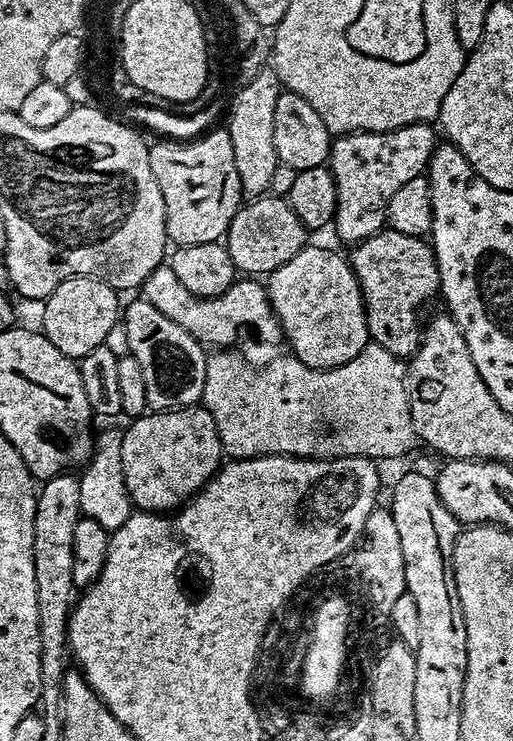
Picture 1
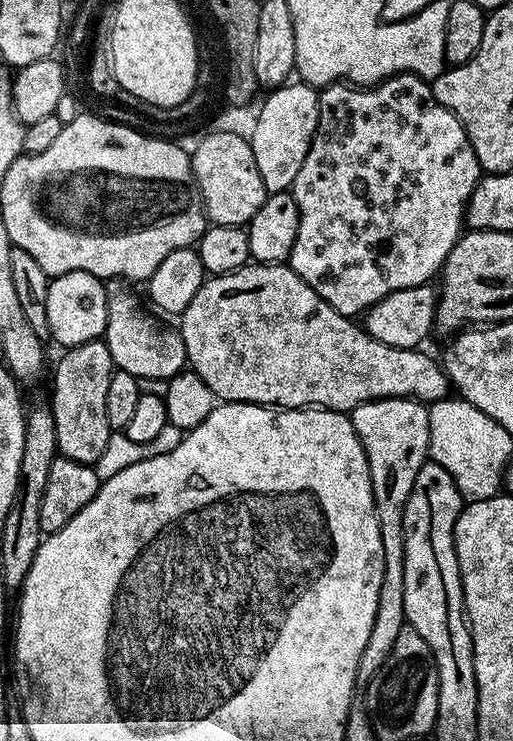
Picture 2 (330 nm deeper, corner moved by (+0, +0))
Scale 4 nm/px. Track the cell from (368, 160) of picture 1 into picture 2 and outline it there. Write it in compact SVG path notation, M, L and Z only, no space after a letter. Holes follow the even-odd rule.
M399 72L396 76L387 76L385 80L371 86L349 86L347 83L337 82L327 85L319 93L319 97L316 133L312 137L306 158L302 160L302 170L298 170L298 178L294 178L290 189L298 206L298 234L286 263L294 270L294 274L298 274L298 278L302 278L302 282L306 282L306 286L314 289L330 306L334 306L338 314L356 318L367 313L379 300L398 290L429 283L443 269L450 250L454 250L465 231L468 199L480 181L482 169L462 122L451 110L442 106L438 98L434 98L432 85L425 77L415 76L413 72Z

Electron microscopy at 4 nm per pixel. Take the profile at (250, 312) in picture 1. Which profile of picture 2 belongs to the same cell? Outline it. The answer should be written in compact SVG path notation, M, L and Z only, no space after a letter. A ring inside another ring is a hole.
M249 262L230 274L205 279L190 306L180 313L178 329L185 343L187 367L210 386L220 402L279 405L284 410L314 407L348 414L360 404L385 396L406 396L429 405L450 392L444 365L437 357L427 356L420 348L395 348L378 342L355 319L338 314L287 263Z

